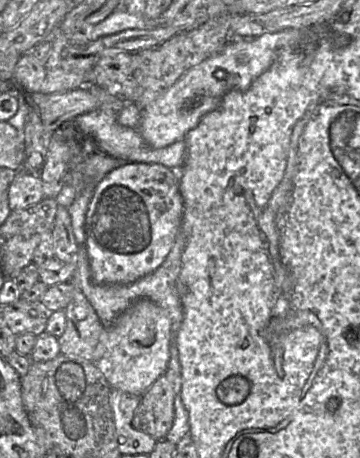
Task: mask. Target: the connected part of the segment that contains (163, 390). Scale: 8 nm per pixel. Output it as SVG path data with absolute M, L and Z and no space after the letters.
M162 375L141 397L132 425L155 440L166 440L174 423L175 391L169 379Z

